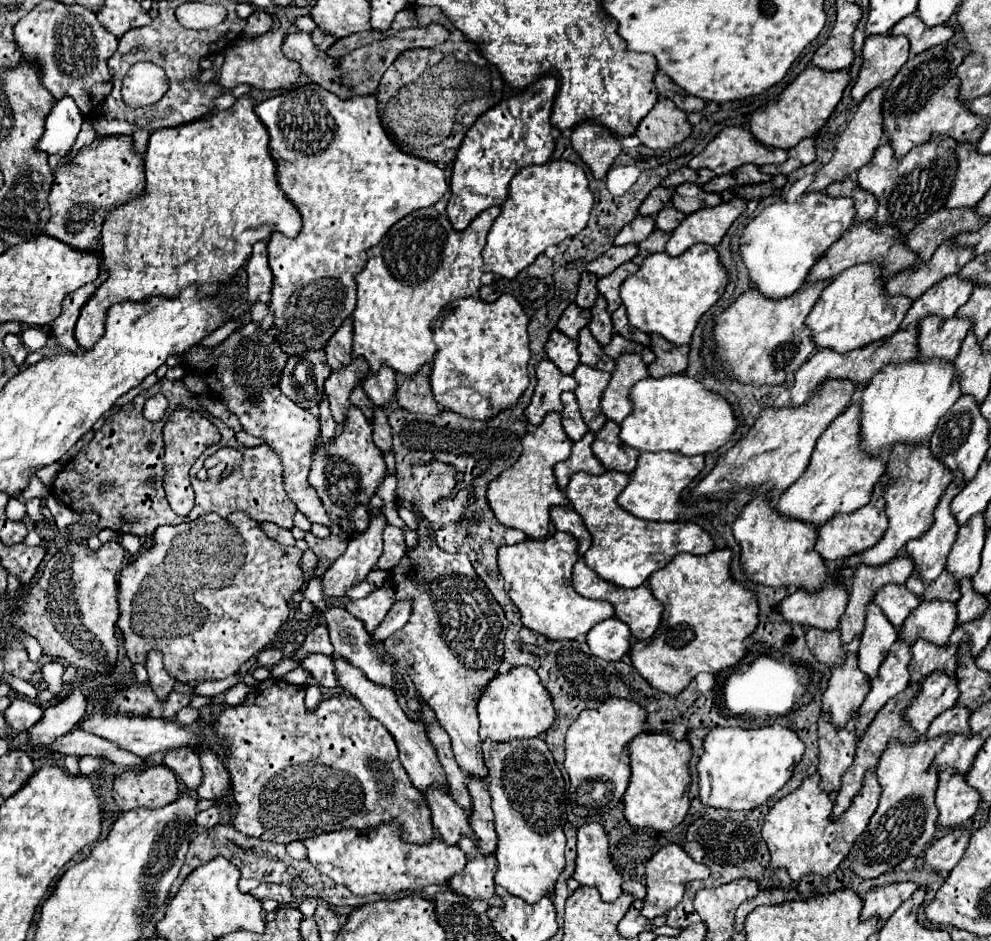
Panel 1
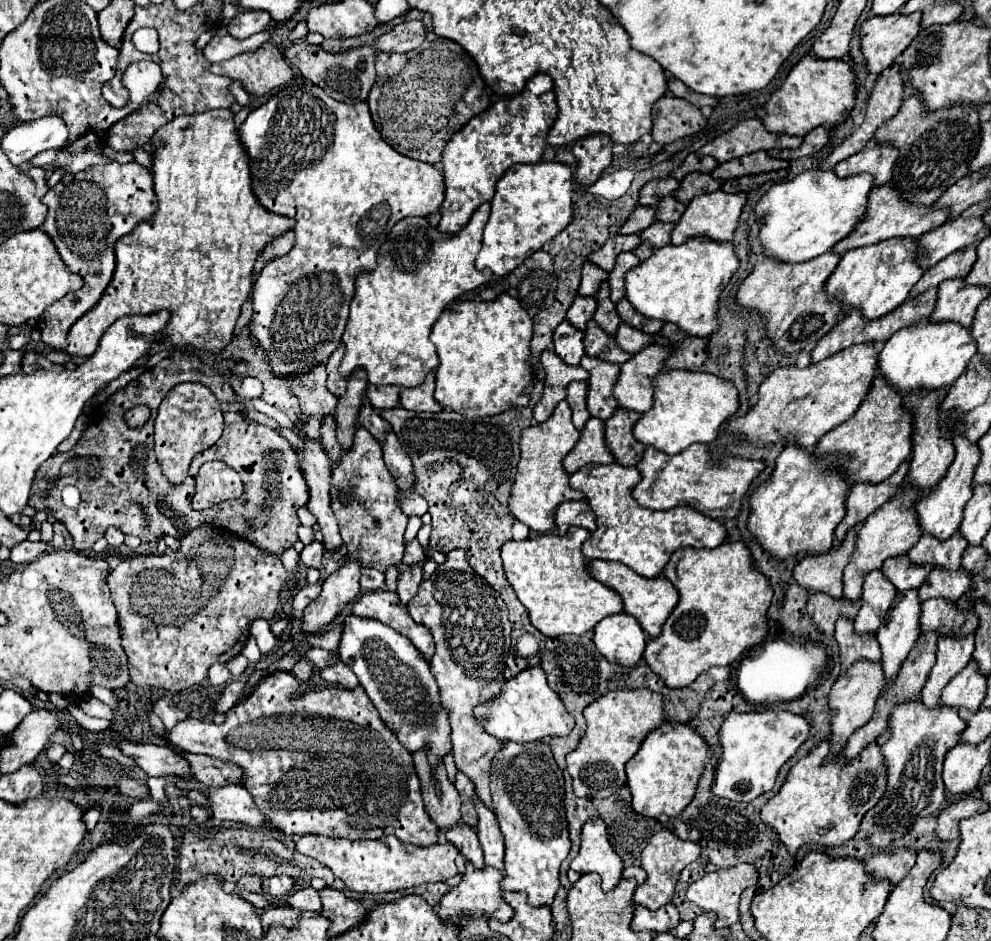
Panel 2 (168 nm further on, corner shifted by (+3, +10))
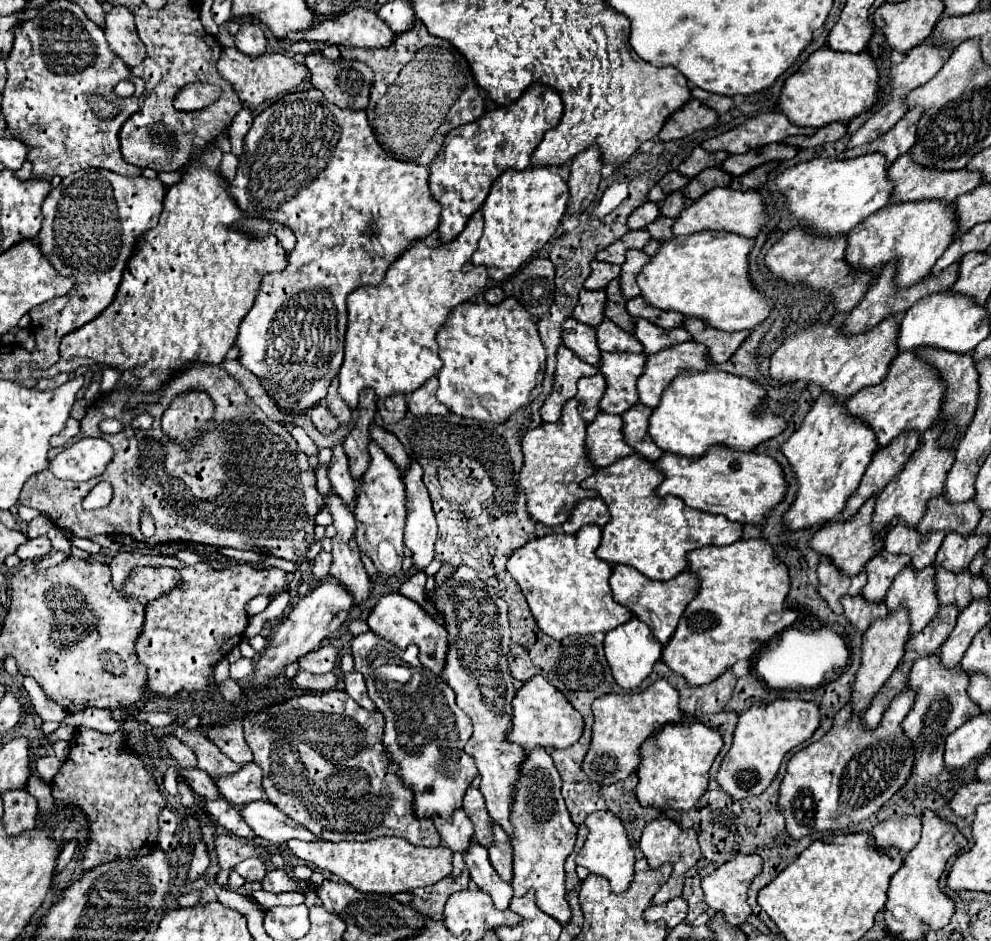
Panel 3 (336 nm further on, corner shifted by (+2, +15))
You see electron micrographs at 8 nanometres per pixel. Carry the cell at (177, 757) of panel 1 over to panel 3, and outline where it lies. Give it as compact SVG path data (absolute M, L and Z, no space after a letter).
M247 763L241 767L239 773L219 777L215 779L215 783L219 783L219 791L223 799L227 799L237 807L243 807L253 801L269 801L261 779L263 779L261 769L255 763Z

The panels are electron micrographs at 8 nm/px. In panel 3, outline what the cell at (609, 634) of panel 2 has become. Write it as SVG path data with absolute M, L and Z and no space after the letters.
M633 617L625 625L609 631L605 635L605 657L609 661L609 667L611 667L611 673L613 673L615 681L625 691L631 691L631 689L639 687L649 677L653 665L661 659L661 651L663 651L663 645L655 639L651 629L643 621L639 621L637 617Z

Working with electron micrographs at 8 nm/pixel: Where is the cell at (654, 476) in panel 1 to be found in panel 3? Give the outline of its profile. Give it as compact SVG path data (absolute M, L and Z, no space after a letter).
M711 447L703 457L675 457L665 453L657 463L657 469L665 473L665 481L657 487L659 495L677 495L687 507L723 515L729 521L761 525L767 513L779 505L787 491L787 481L781 465L761 453L739 453L721 447Z

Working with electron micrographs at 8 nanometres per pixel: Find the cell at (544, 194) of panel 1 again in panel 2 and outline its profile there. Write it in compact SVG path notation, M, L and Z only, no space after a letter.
M514 164L496 184L496 194L490 202L490 220L484 228L482 250L476 258L478 270L490 268L496 276L504 276L560 234L574 218L572 190L572 168L568 164Z

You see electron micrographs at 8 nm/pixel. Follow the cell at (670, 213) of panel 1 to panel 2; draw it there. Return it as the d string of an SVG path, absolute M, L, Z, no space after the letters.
M670 194L670 196L662 198L662 202L658 202L656 218L658 218L660 222L672 222L672 224L676 224L676 222L680 220L680 216L682 216L684 210L686 210L686 204L678 202L678 200Z

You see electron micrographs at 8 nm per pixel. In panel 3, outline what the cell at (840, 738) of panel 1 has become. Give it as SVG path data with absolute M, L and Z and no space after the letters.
M905 607L875 621L867 629L867 633L863 633L863 661L861 661L861 669L857 673L857 681L853 685L853 697L851 697L851 705L855 711L859 713L865 711L869 707L869 701L875 697L875 693L879 693L883 683L891 677L891 673L895 671L895 667L903 657L903 645L907 637L909 637L909 617Z

